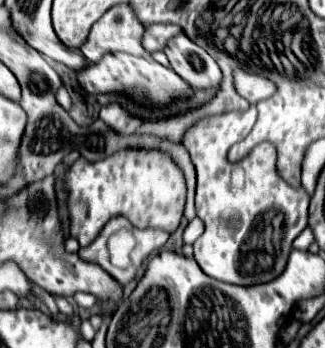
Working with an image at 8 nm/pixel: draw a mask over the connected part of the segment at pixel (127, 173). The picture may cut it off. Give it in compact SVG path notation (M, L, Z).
M125 148L99 162L77 160L77 188L71 188L69 234L81 248L89 246L101 228L113 216L127 216L137 228L161 228L173 234L183 218L185 208L185 176L183 170L163 152L147 148Z

